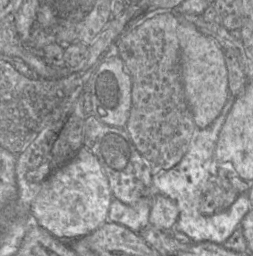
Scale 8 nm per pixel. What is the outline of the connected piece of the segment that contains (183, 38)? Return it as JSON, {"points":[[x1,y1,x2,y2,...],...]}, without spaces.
{"points":[[180,22,178,39,182,53,182,84,186,101,198,129,208,127,220,114,230,93,224,50,212,37,203,34,190,22]]}

